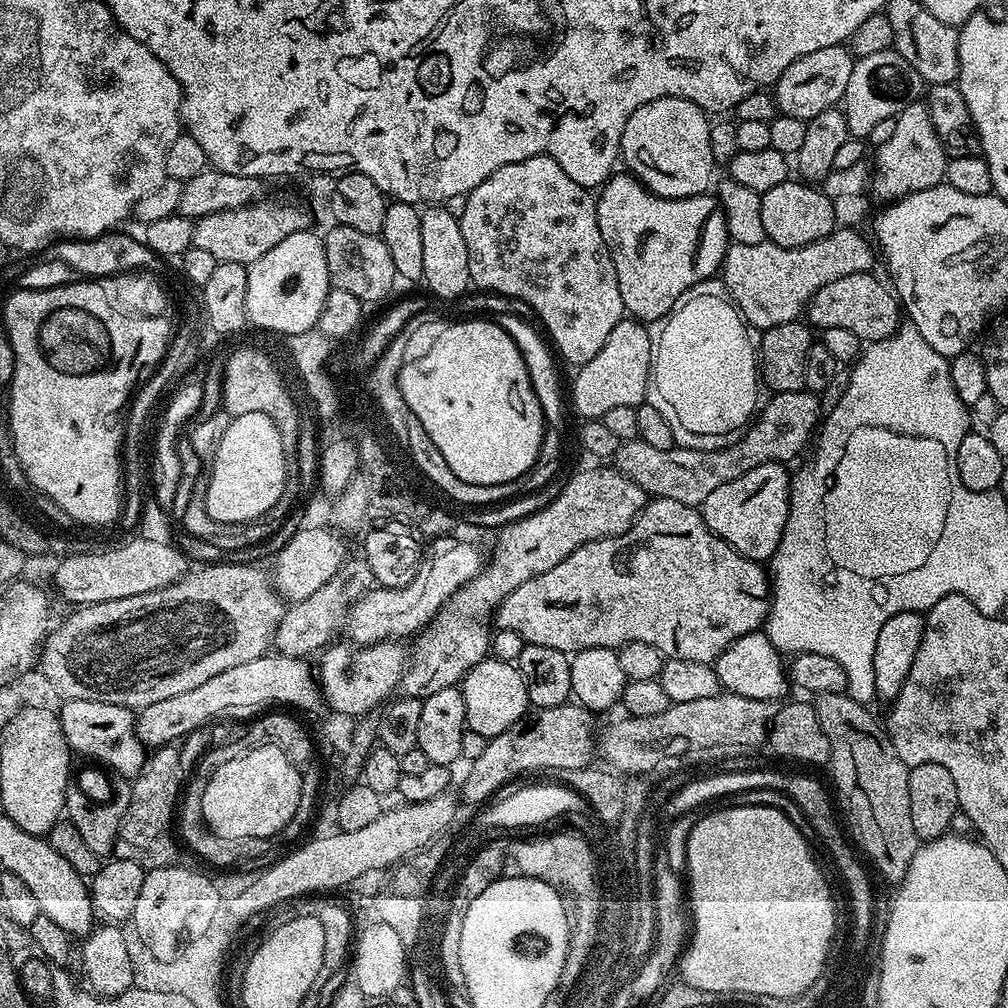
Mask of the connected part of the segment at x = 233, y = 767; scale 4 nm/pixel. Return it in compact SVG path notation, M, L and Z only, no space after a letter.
M257 744L218 766L202 794L204 823L215 835L230 838L275 837L289 827L302 798L301 772L290 764L278 746Z

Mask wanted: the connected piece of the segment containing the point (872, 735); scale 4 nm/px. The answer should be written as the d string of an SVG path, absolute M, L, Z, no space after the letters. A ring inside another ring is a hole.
M844 692L816 696L814 707L822 734L830 742L828 764L832 768L832 780L841 798L848 803L852 828L860 839L859 851L872 859L873 869L876 867L886 879L899 882L918 847L910 818L909 768L898 758L898 750L894 750L885 725L876 721L871 707L862 706Z

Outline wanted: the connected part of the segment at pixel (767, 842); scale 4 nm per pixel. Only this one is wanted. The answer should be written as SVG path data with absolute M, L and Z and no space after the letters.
M725 806L721 812L701 815L699 822L688 839L688 858L686 861L686 888L690 893L690 920L694 927L690 932L690 943L678 964L682 980L692 988L706 990L709 994L724 992L731 994L734 990L772 990L772 992L800 992L800 978L808 976L808 968L818 967L818 958L823 954L826 944L822 939L828 933L831 921L831 905L826 902L825 887L820 885L818 873L810 870L808 849L800 844L800 832L778 810L746 806L733 808Z

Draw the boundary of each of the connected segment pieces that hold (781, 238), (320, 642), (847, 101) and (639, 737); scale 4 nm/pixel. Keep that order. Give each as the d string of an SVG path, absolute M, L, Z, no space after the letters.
M790 178L782 182L782 186L774 186L774 190L766 190L760 197L762 202L762 223L766 226L766 234L771 243L787 248L806 246L810 242L818 242L826 238L837 227L837 205L819 187L808 182L795 184Z
M363 558L345 559L343 566L326 582L326 586L314 590L310 598L289 603L284 610L284 617L276 631L274 648L282 656L311 657L329 647L337 639L336 631L345 627L348 618L348 609L352 607L359 596L373 587L372 572L368 569L368 562Z
M889 50L859 57L850 70L850 83L846 85L842 101L849 137L867 138L875 124L885 118L896 118L906 106L917 103L925 92L926 85L918 70L914 70L900 52Z
M724 692L714 698L702 698L695 702L678 702L672 703L669 708L662 710L662 714L658 714L654 718L638 718L637 716L625 715L624 720L616 720L608 729L601 731L598 736L598 752L602 757L604 755L603 763L607 765L609 769L615 770L617 773L625 774L624 772L648 772L651 768L659 766L663 760L672 760L676 756L676 752L684 756L687 752L704 752L707 748L720 748L716 750L748 750L744 748L756 748L759 744L763 745L768 739L768 730L772 727L772 719L776 716L777 705L770 700L755 700L754 698L742 698L741 696L735 696L732 692Z

